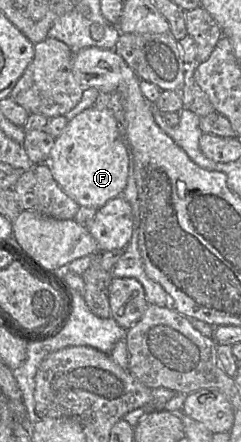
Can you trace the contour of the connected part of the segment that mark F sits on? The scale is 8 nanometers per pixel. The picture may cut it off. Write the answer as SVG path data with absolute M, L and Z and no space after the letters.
M92 106L68 121L61 134L55 138L48 165L57 184L79 206L99 209L109 200L121 196L127 185L129 157L113 112L109 108L98 110Z

